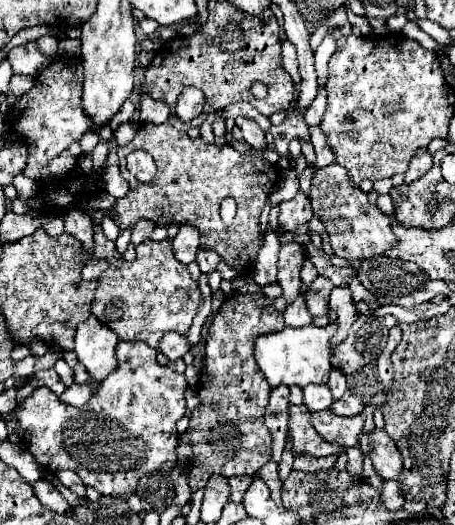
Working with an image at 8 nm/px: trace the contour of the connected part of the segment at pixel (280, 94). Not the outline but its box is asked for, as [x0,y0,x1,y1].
[145,17,293,113]

